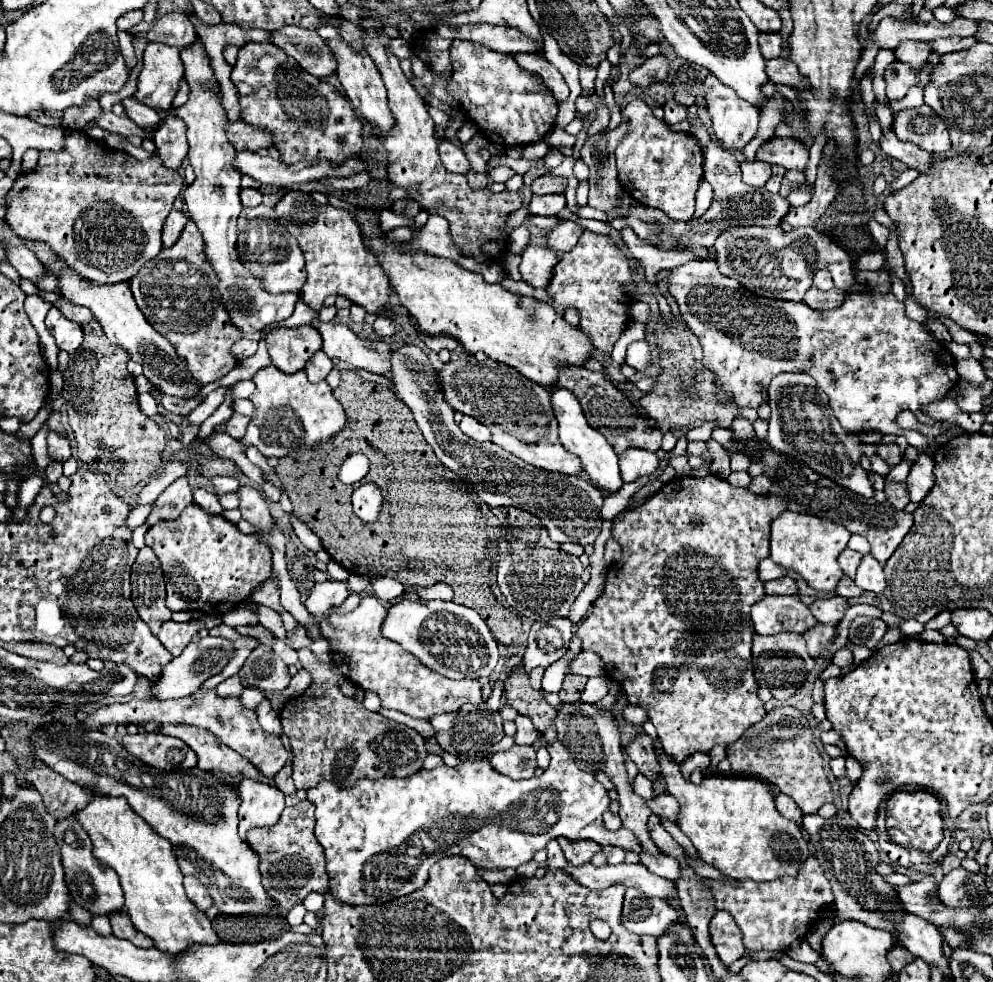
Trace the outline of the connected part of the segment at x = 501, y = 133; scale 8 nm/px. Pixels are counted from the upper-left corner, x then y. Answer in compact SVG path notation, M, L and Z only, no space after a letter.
M452 40L450 60L452 60L452 78L448 82L448 94L462 104L462 108L476 122L476 126L486 134L486 138L504 146L514 146L514 144L526 146L530 142L542 140L542 136L552 130L558 112L556 98L548 94L548 90L544 90L544 84L538 80L536 74L520 68L508 54L492 52L486 46L476 42Z

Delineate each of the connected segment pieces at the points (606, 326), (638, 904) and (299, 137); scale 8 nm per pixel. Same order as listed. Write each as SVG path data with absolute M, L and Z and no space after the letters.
M584 230L576 248L564 252L554 266L546 292L554 300L556 308L576 308L580 314L580 330L592 338L596 350L610 354L620 334L632 322L630 306L636 304L642 296L632 276L632 260L610 236Z
M628 888L624 896L624 908L622 908L622 926L634 934L650 934L660 936L664 928L670 922L676 922L680 918L680 912L660 900L660 898L648 898L636 888Z
M246 42L232 70L232 82L240 94L242 120L274 134L274 146L282 152L282 162L326 158L332 164L350 154L360 154L362 122L356 118L352 104L328 80L320 80L300 70L292 58L272 42Z

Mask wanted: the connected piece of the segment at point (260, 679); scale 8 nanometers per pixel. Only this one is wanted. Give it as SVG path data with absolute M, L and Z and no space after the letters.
M260 644L246 658L240 676L246 686L258 688L262 692L280 692L290 684L288 666L274 654L270 646Z

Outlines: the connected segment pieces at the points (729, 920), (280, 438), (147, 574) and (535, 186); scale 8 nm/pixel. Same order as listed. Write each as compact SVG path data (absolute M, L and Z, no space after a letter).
M724 910L716 912L710 920L710 938L716 948L718 958L730 966L734 960L744 956L744 944L740 938L740 928L736 926L736 920L730 914L724 914Z
M266 366L260 368L252 380L256 390L250 400L256 410L248 424L246 436L242 438L242 444L254 444L266 458L282 458L300 448L314 450L318 444L334 438L348 420L344 406L334 398L332 388L324 380L312 384L304 370L296 374L284 374L276 366Z
M148 546L138 552L130 578L132 578L132 602L140 618L150 626L152 634L158 634L162 622L170 620L172 612L166 606L164 574L160 562Z
M546 174L546 176L534 178L530 188L534 194L562 194L562 192L566 192L566 184L568 184L566 178Z

